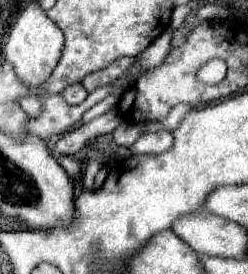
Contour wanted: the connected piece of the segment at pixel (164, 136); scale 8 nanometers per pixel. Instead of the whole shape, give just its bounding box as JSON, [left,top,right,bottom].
[133,130,173,154]

